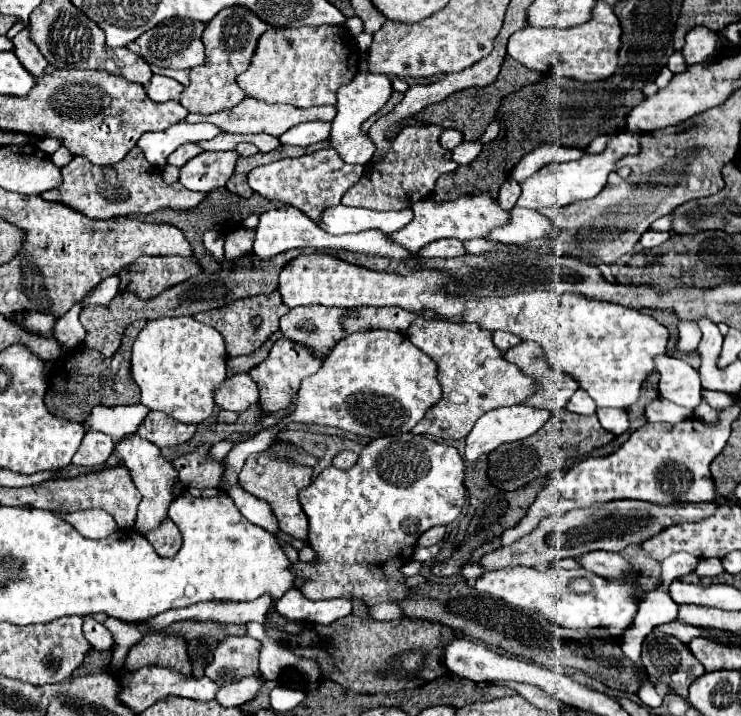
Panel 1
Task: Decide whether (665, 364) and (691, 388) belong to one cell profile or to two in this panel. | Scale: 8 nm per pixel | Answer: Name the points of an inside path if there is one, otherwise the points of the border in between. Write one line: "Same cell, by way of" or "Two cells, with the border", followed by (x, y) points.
Same cell, by way of (674, 379)

